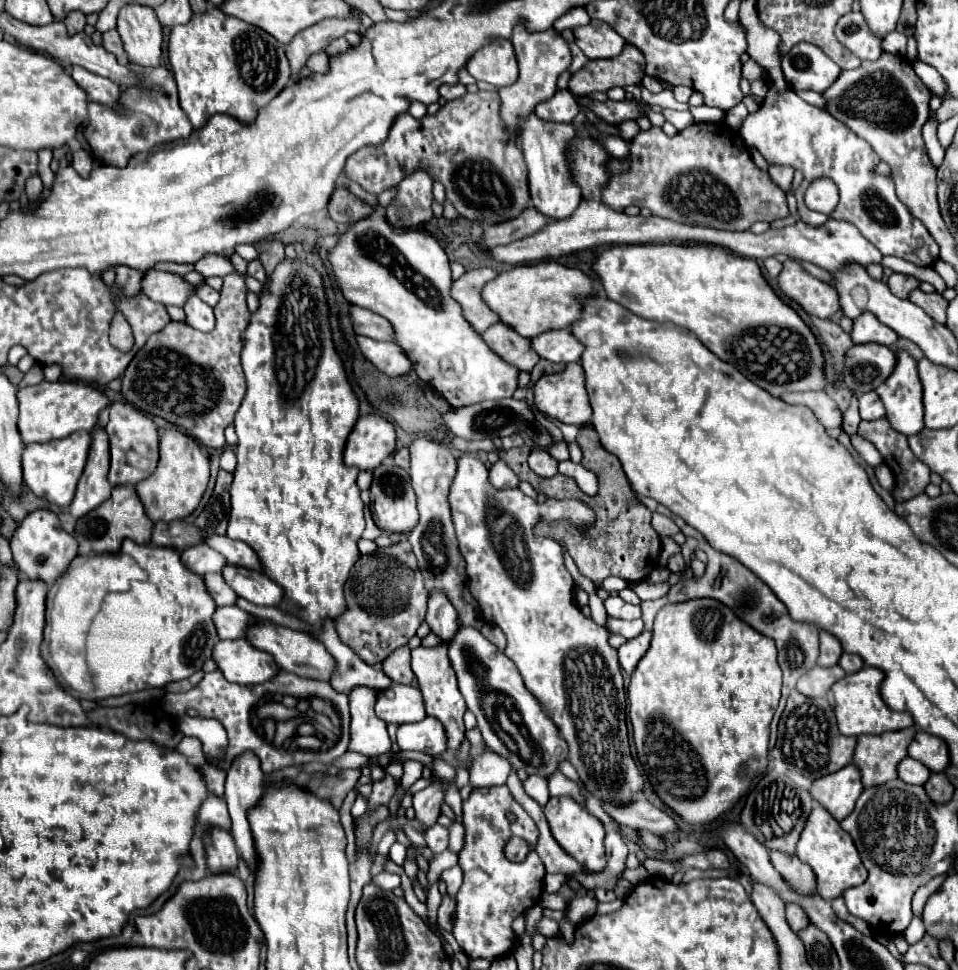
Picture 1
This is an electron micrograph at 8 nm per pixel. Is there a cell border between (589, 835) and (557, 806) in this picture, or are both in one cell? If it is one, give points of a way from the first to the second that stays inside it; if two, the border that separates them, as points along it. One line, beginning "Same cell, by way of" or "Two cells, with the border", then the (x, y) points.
Same cell, by way of (590, 831), (577, 825), (567, 818), (553, 818)

